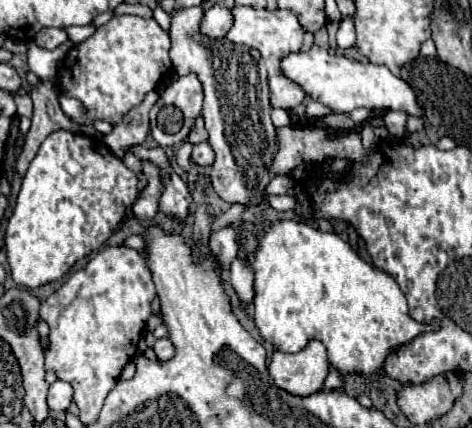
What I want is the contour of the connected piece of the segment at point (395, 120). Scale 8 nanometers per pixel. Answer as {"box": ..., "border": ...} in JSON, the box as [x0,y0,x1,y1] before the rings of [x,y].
{"box":[383,111,407,138],"border":[[[389,111],[383,116],[389,135],[393,138],[404,138],[407,114],[399,111]]]}

